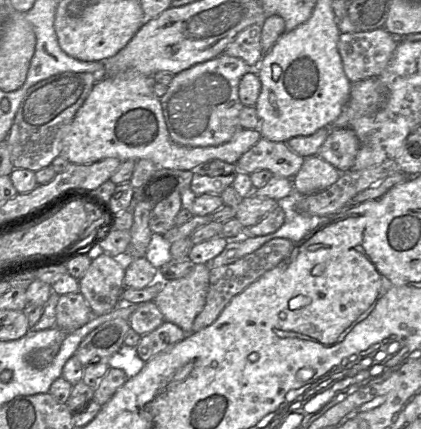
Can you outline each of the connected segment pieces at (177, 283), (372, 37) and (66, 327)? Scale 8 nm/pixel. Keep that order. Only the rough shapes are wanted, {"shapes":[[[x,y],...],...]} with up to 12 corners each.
{"shapes":[[[207,264],[164,282],[153,300],[186,333],[205,305]],[[384,27],[341,33],[351,83],[378,77],[398,40]],[[79,291],[59,296],[55,326],[73,332],[91,320]]]}

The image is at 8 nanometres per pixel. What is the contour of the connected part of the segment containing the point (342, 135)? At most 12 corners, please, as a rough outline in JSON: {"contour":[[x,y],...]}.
{"contour":[[331,128],[317,155],[350,171],[359,140],[350,128]]}

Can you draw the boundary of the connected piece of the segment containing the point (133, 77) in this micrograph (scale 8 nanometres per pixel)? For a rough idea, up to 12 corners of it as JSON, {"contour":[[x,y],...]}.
{"contour":[[135,70],[100,77],[62,139],[72,164],[149,159],[158,169],[236,164],[261,138],[172,141]]}

